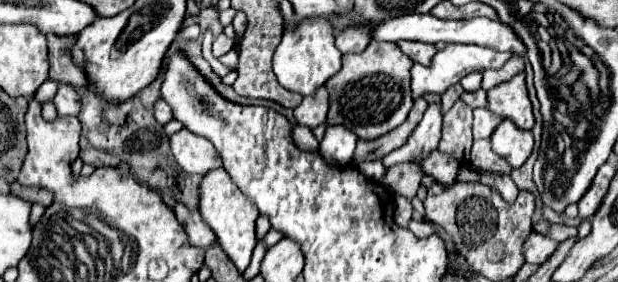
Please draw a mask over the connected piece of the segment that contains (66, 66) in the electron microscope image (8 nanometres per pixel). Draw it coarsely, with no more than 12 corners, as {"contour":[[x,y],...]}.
{"contour":[[49,33],[49,77],[85,87],[83,71],[71,63],[75,37]]}

